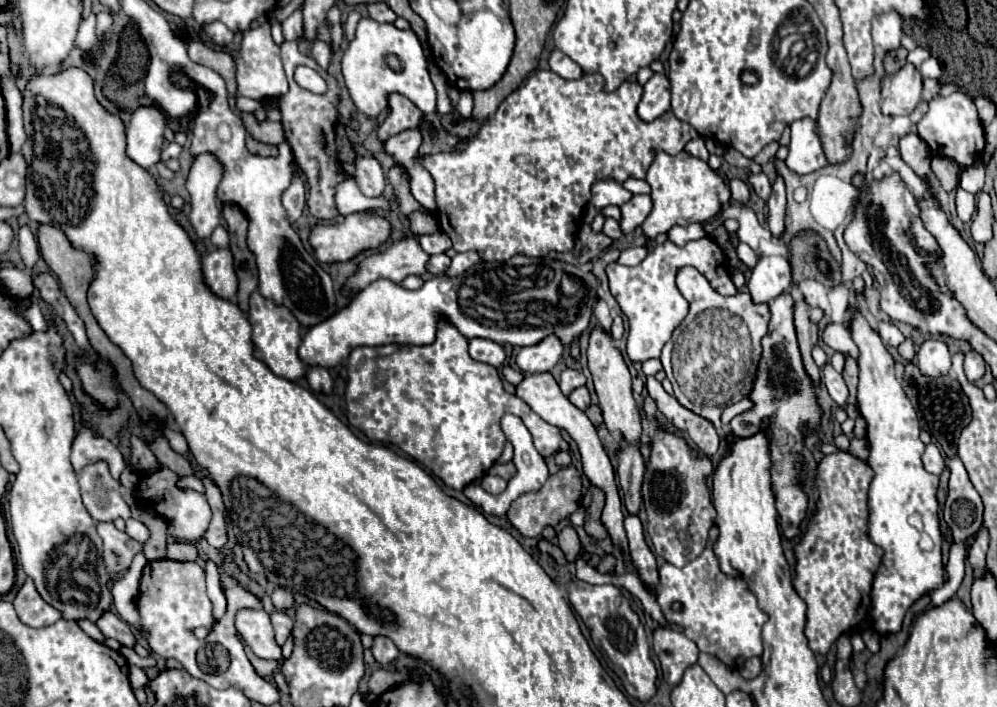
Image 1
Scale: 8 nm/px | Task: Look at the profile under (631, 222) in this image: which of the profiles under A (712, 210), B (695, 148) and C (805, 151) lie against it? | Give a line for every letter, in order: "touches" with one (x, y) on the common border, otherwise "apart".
A: touches (650, 210)
B: apart
C: apart

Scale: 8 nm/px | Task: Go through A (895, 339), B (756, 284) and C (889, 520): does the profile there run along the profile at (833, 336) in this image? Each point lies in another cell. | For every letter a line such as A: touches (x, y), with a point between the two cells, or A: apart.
A: apart
B: apart
C: touches (853, 341)

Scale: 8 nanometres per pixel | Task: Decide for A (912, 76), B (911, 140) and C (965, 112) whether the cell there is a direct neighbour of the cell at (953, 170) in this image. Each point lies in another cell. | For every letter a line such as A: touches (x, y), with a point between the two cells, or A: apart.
A: apart
B: touches (930, 166)
C: touches (950, 159)

